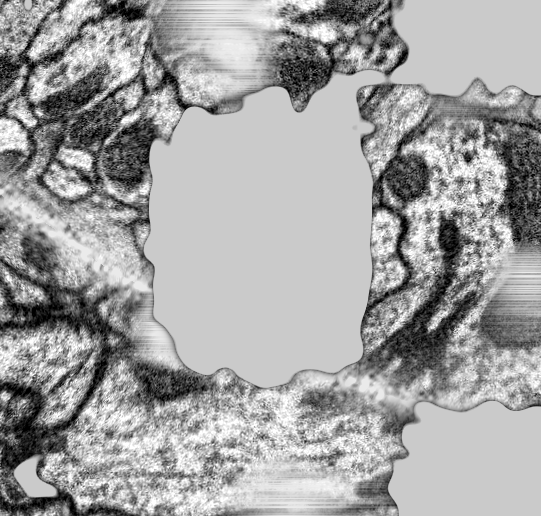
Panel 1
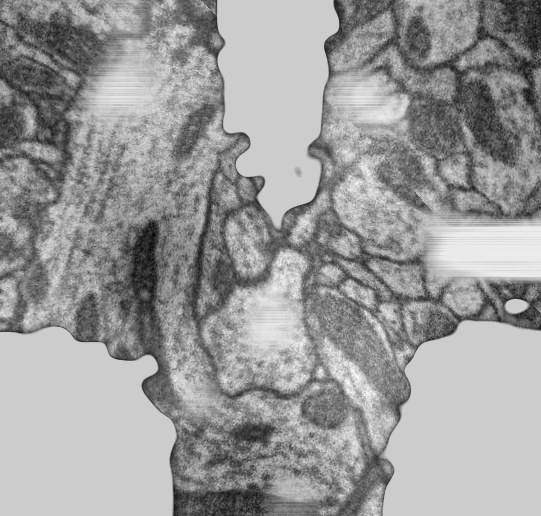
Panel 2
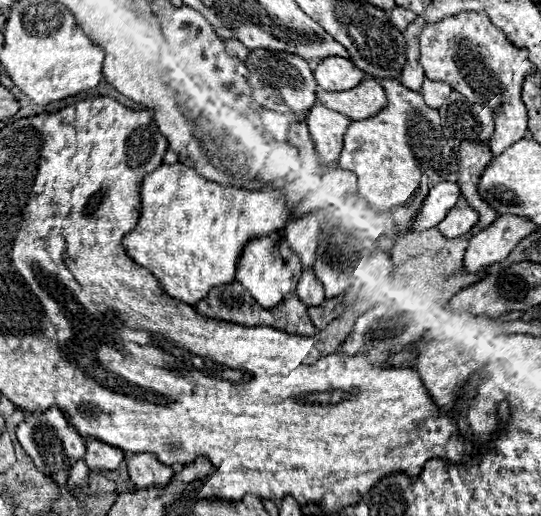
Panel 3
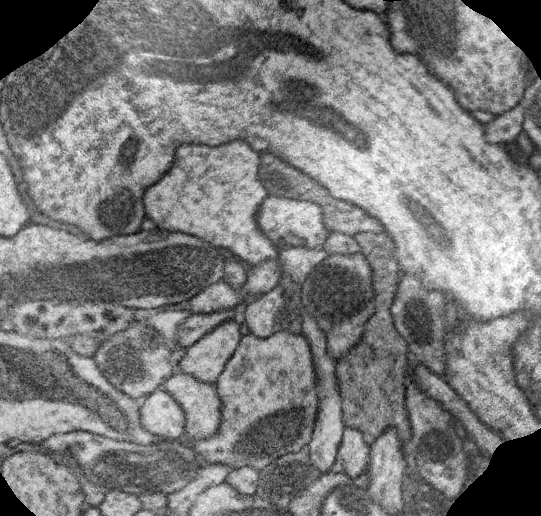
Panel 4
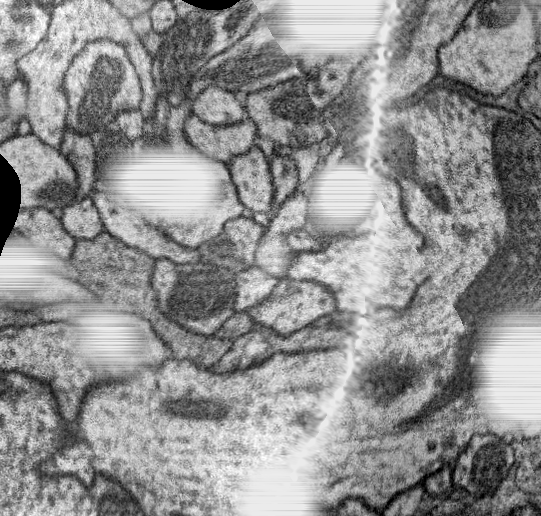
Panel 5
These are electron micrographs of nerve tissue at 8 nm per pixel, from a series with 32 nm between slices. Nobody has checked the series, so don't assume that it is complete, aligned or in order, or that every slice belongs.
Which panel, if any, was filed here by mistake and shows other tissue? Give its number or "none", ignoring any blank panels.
none

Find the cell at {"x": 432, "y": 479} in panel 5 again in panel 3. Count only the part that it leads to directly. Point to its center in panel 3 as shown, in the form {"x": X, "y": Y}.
{"x": 98, "y": 456}

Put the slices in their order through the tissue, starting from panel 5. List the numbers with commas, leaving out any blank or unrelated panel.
5, 4, 3, 2, 1

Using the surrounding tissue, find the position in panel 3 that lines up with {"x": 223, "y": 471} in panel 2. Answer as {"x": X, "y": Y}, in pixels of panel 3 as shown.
{"x": 40, "y": 225}

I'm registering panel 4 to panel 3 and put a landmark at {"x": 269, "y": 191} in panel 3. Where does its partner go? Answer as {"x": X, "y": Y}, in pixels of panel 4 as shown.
{"x": 246, "y": 261}

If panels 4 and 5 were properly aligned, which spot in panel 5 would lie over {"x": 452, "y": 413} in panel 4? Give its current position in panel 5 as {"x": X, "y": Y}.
{"x": 35, "y": 308}

